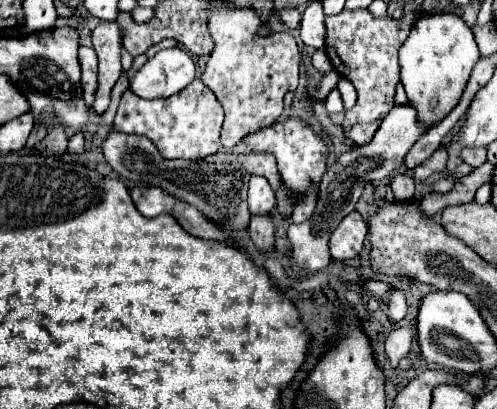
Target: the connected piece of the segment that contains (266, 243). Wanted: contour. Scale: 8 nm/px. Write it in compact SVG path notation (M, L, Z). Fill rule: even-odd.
M250 216L250 238L260 250L274 248L274 224L272 216Z

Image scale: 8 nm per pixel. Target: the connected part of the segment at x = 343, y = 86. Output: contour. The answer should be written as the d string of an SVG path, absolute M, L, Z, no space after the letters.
M340 78L338 80L338 86L336 86L338 90L340 90L340 94L342 94L342 100L344 100L344 106L354 106L354 102L356 102L356 90L354 90L354 86L346 80L346 78Z

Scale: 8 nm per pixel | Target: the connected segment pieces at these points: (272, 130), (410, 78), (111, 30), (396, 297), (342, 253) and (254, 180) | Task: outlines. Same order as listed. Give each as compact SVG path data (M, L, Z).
M290 118L282 124L274 124L263 128L242 139L247 151L251 152L272 152L278 162L278 170L282 176L282 182L294 196L304 196L308 186L312 184L314 190L318 192L320 178L326 172L326 158L328 158L328 146L324 140L302 120Z
M456 14L422 16L398 52L400 82L406 90L408 102L416 108L420 124L432 128L440 124L458 104L468 76L480 52L470 26Z
M100 22L92 32L92 44L98 54L98 90L92 104L96 114L104 114L110 104L110 90L122 74L120 66L120 28L116 22Z
M393 290L390 293L388 305L389 316L393 322L401 321L407 312L405 296L400 290Z
M358 212L348 214L330 238L330 252L334 260L350 260L356 258L364 246L368 234L368 226Z
M252 176L248 184L248 206L252 214L272 214L276 206L274 190L264 176Z

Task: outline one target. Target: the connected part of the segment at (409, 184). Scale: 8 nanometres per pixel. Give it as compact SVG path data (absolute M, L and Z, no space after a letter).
M396 174L390 182L392 192L398 200L410 200L414 196L414 180L408 174Z

